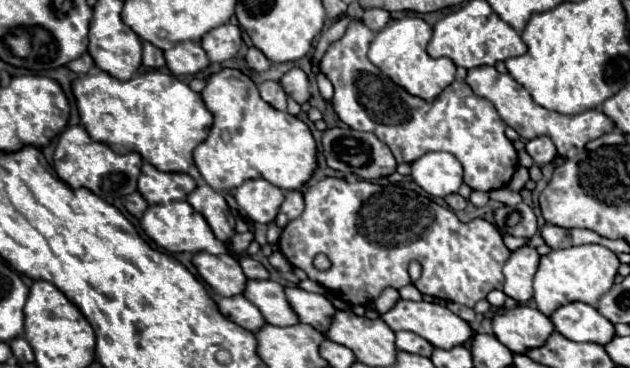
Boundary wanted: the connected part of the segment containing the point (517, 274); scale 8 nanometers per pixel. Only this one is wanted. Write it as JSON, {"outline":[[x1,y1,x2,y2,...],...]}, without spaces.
{"outline":[[521,247,511,253,503,267,505,289,503,293,519,303,527,303,533,297,533,275,539,267,539,253,533,247]]}

